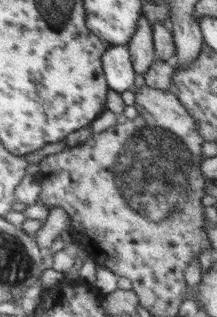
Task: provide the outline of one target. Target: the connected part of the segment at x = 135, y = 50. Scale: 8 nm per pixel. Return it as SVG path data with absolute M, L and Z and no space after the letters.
M144 16L138 20L136 32L125 44L125 47L128 49L133 71L144 76L150 63L156 59L151 39L151 27Z

